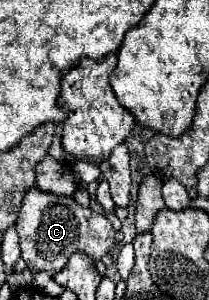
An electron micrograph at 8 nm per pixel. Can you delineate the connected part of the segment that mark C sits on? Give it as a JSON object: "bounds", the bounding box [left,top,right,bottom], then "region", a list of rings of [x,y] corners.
{"bounds":[16,187,116,275],"region":[[[32,187],[24,195],[16,219],[16,229],[20,235],[22,259],[26,261],[28,269],[32,273],[46,271],[50,275],[56,275],[74,251],[84,251],[92,261],[102,259],[114,243],[116,235],[112,223],[104,215],[80,207],[72,197],[44,193],[38,187]]]}

